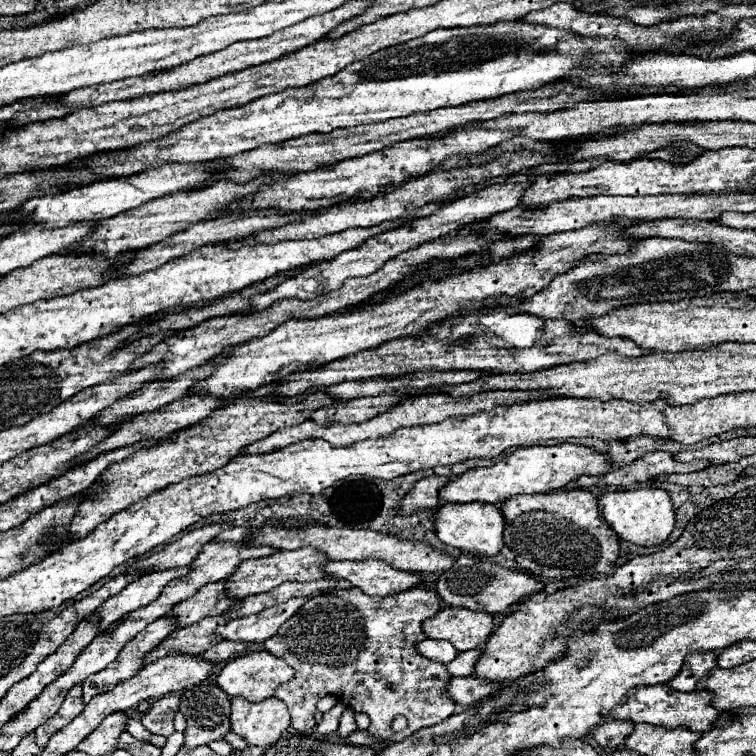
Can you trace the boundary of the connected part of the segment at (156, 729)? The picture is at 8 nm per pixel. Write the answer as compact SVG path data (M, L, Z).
M164 696L160 700L156 700L148 712L142 714L140 722L142 726L152 732L152 734L160 734L160 736L170 736L174 732L174 716L178 712L180 706L180 696Z

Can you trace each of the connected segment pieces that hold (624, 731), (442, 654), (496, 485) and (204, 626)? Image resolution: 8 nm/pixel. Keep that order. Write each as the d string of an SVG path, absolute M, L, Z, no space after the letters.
M608 720L604 722L604 726L598 726L592 736L594 740L604 746L604 748L616 748L624 742L624 738L632 732L634 722L628 720Z
M422 640L418 646L418 652L430 660L436 660L436 662L442 662L442 664L448 664L456 658L456 648L448 642L448 640Z
M558 444L558 446L532 446L518 448L510 456L494 462L488 468L472 468L456 478L452 478L440 492L440 504L456 502L486 502L486 504L504 504L504 500L516 494L546 494L552 490L564 488L568 482L576 480L582 474L600 476L610 470L608 460L600 452L592 452L592 448L574 446L574 444Z
M224 615L204 618L192 626L174 630L168 638L164 638L152 652L146 654L144 662L156 662L168 654L202 654L210 646L218 642L214 630L219 625L226 624L228 618Z

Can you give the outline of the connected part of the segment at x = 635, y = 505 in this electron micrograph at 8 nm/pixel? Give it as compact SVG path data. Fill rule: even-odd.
M638 488L638 490L610 490L600 496L600 516L612 526L618 536L638 546L662 544L674 528L674 506L666 490L660 488Z

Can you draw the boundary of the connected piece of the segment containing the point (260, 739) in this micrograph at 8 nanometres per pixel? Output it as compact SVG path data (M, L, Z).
M232 698L232 730L250 746L270 746L288 734L290 714L282 700L268 698L252 704L244 698Z

